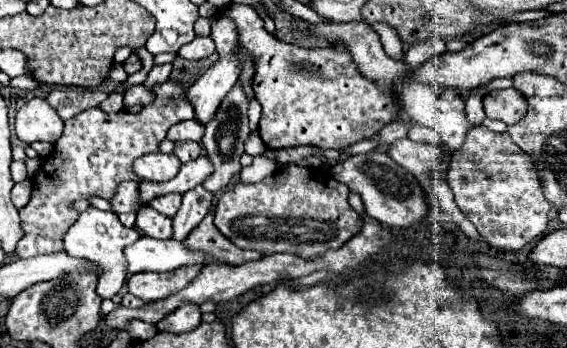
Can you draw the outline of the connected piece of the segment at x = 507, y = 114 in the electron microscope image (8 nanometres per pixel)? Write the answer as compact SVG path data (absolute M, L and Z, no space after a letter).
M505 88L505 90L493 90L485 94L483 98L483 108L487 118L491 120L501 120L505 124L517 124L527 110L525 96L519 94L515 88Z

